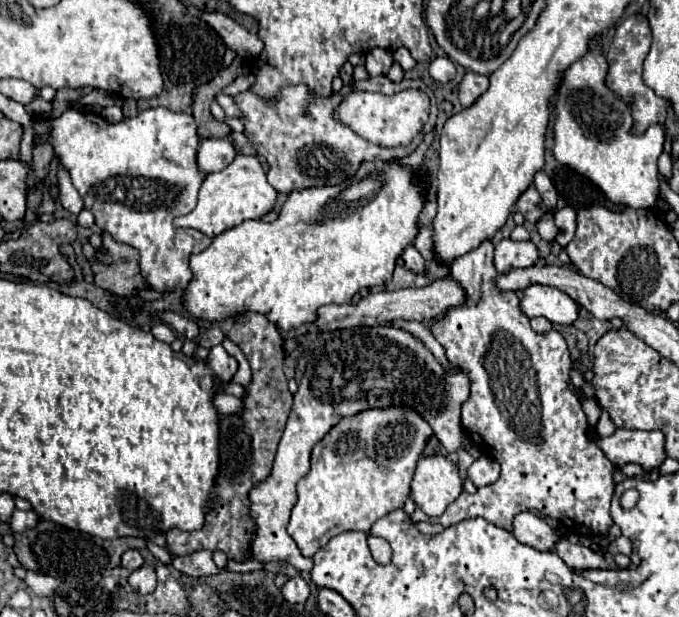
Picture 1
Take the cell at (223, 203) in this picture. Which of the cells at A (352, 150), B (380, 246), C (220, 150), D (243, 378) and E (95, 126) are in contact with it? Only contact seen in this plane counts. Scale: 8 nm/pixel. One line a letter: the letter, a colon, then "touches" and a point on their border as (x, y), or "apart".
A: touches (270, 183)
B: touches (235, 225)
C: touches (224, 168)
D: apart
E: touches (191, 211)

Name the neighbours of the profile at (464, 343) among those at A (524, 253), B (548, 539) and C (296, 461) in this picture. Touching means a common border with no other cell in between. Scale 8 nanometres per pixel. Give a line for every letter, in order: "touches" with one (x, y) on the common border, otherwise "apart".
A: touches (493, 263)
B: touches (516, 515)
C: touches (467, 397)

